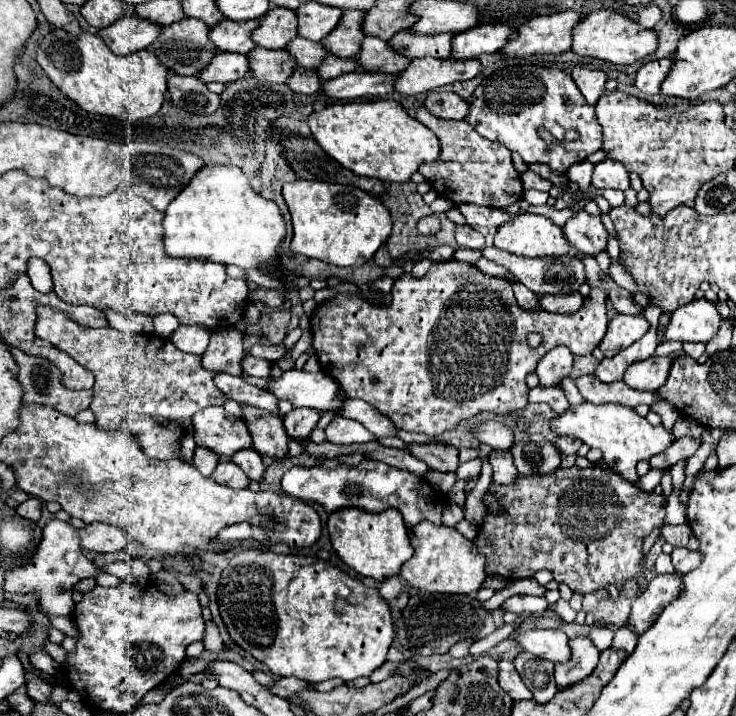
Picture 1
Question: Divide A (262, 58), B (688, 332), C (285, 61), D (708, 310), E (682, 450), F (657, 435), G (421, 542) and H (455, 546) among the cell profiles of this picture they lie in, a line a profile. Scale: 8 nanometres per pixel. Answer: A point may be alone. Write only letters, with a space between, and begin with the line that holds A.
A C
B D
E
F
G H

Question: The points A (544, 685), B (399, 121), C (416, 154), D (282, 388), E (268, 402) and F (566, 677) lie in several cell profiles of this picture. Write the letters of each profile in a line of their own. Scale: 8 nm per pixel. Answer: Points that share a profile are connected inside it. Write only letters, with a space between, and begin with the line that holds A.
A
B C
D
E
F

